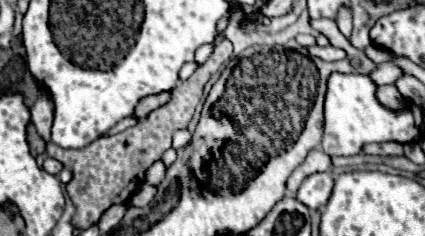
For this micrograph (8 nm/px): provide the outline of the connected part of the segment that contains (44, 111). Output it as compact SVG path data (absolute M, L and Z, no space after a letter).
M40 92L36 104L30 108L30 112L32 112L32 122L38 130L38 134L42 138L48 138L50 136L50 122L52 122L52 102L48 100L48 94Z

